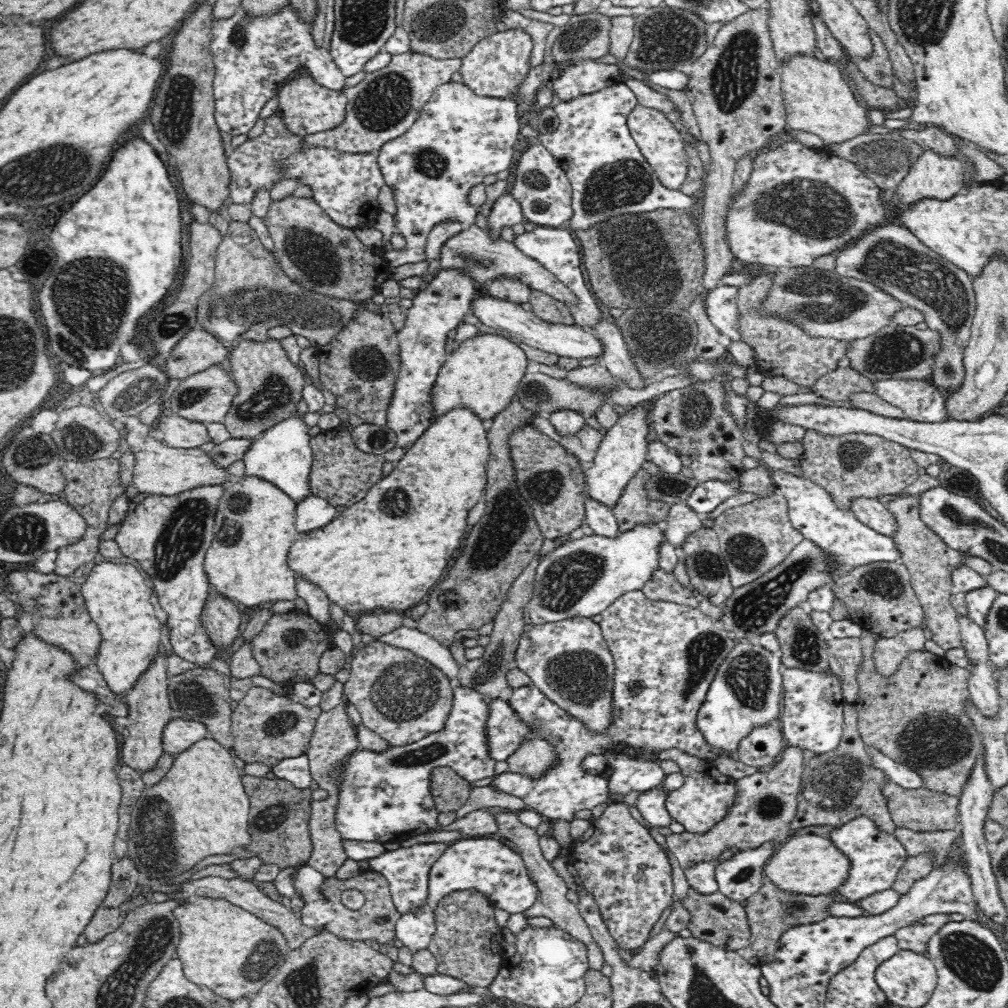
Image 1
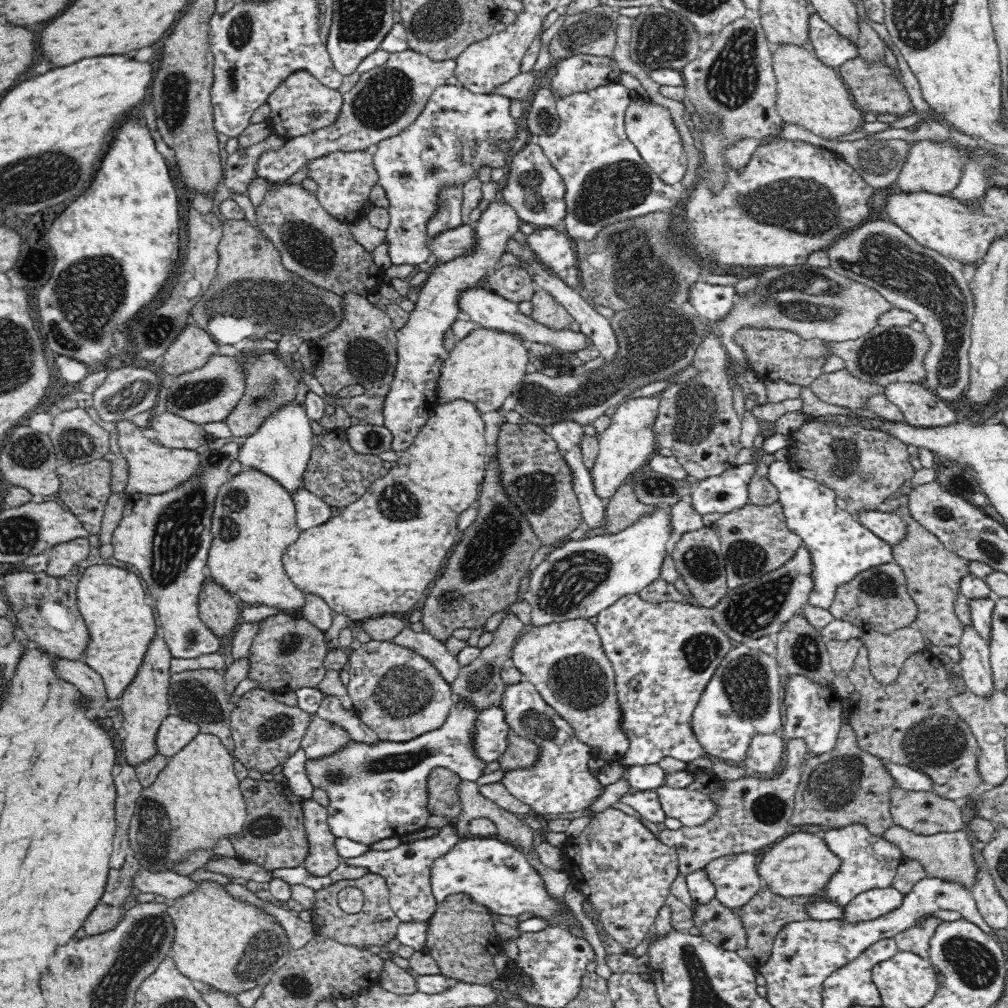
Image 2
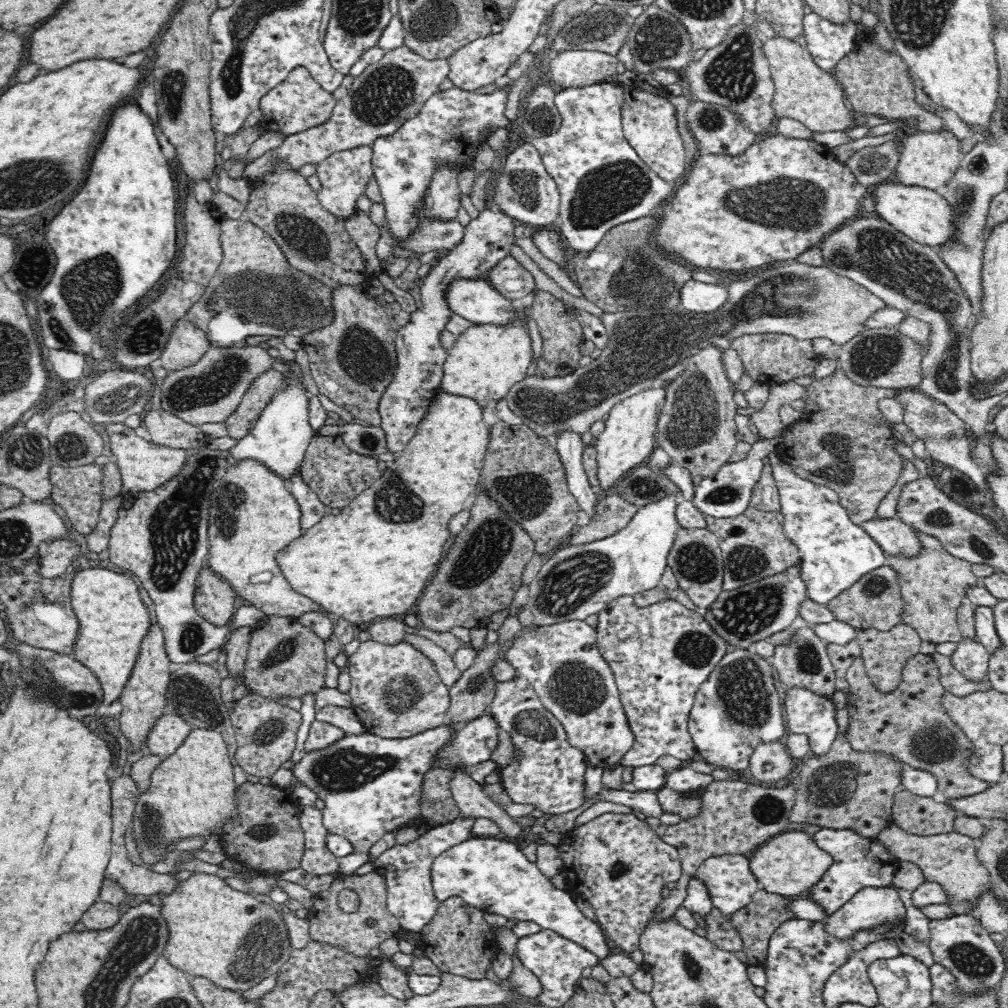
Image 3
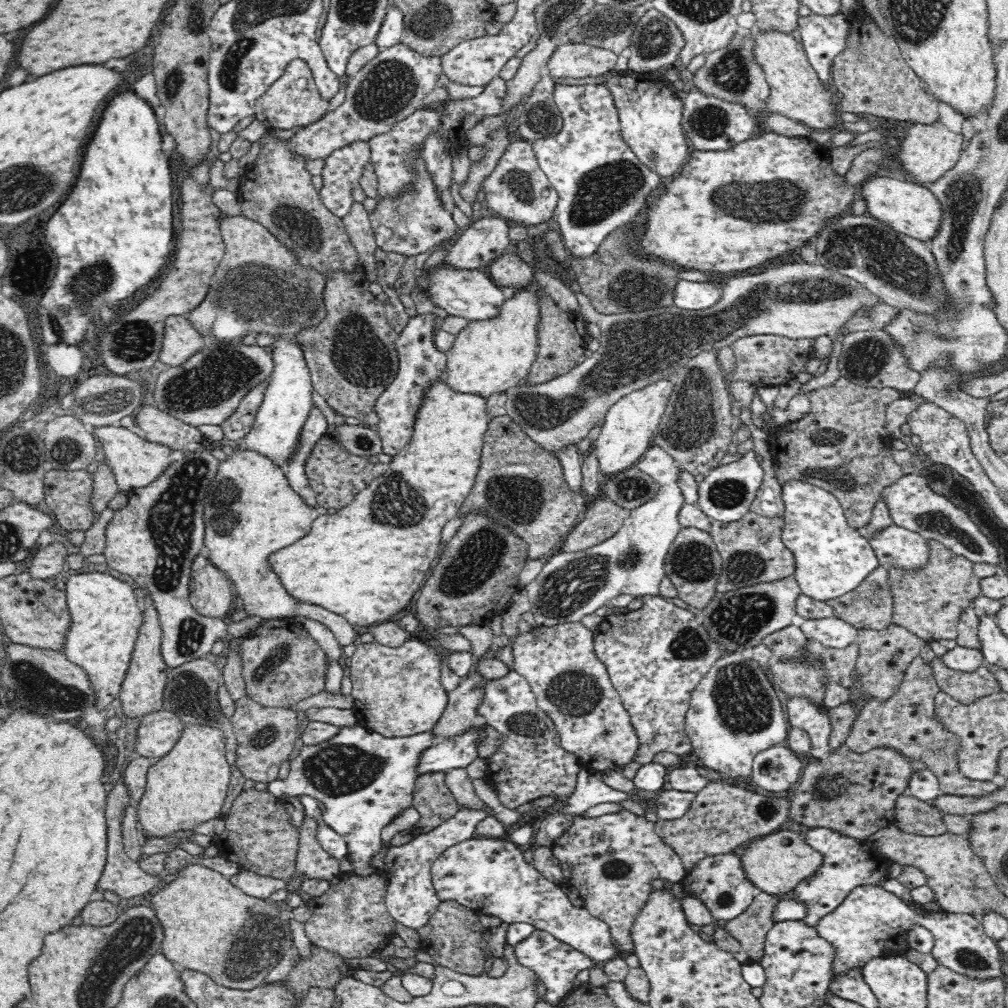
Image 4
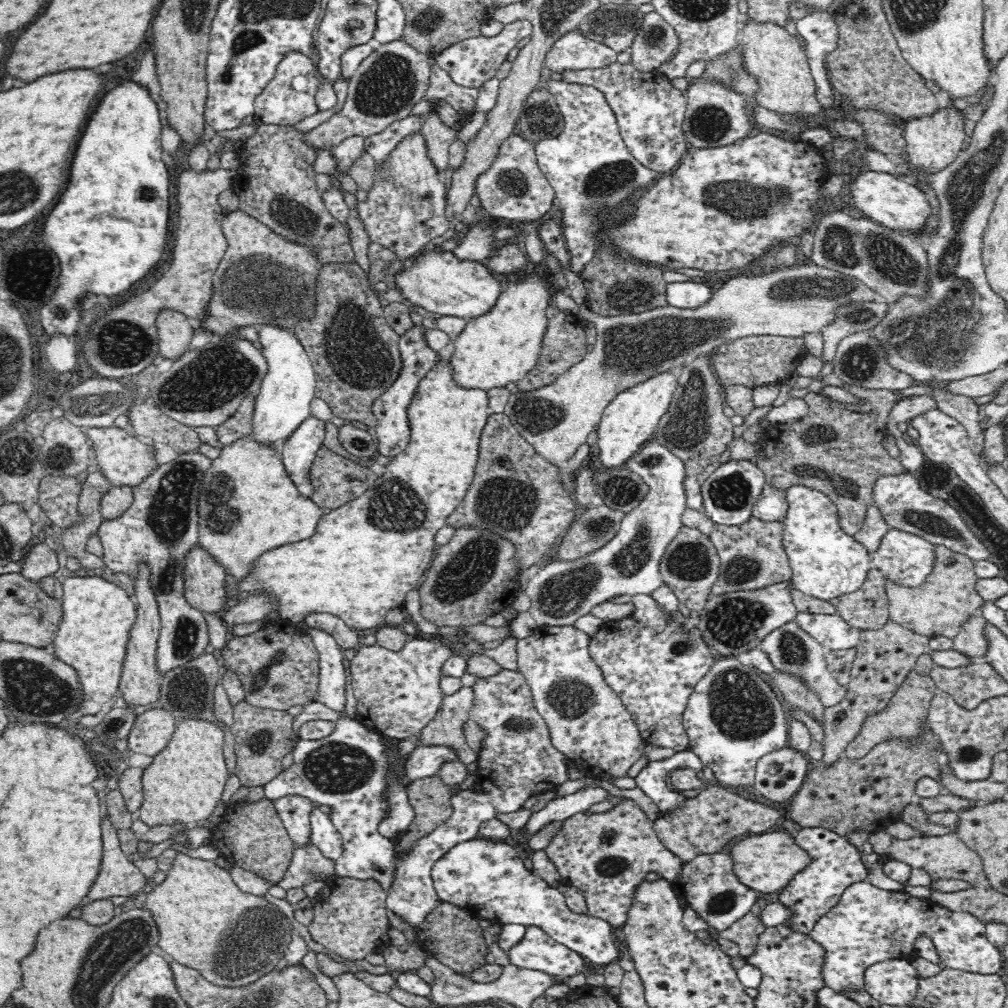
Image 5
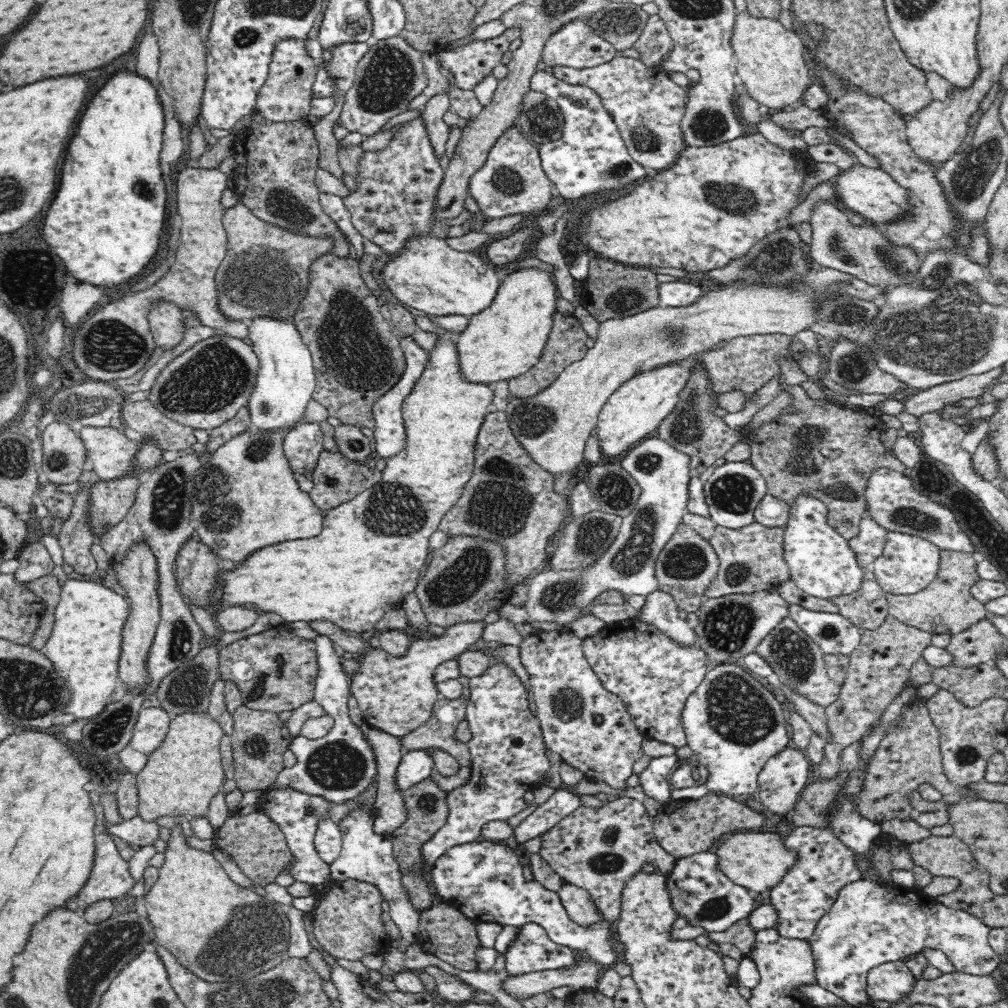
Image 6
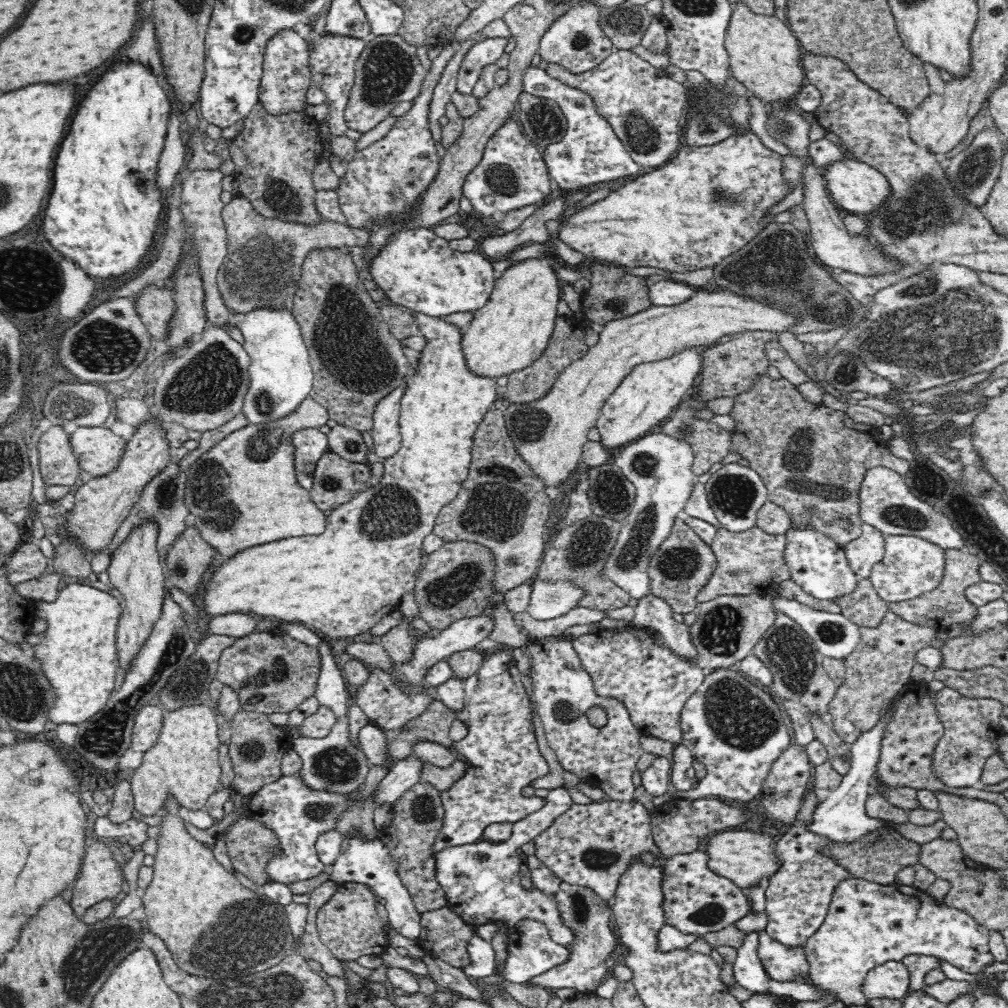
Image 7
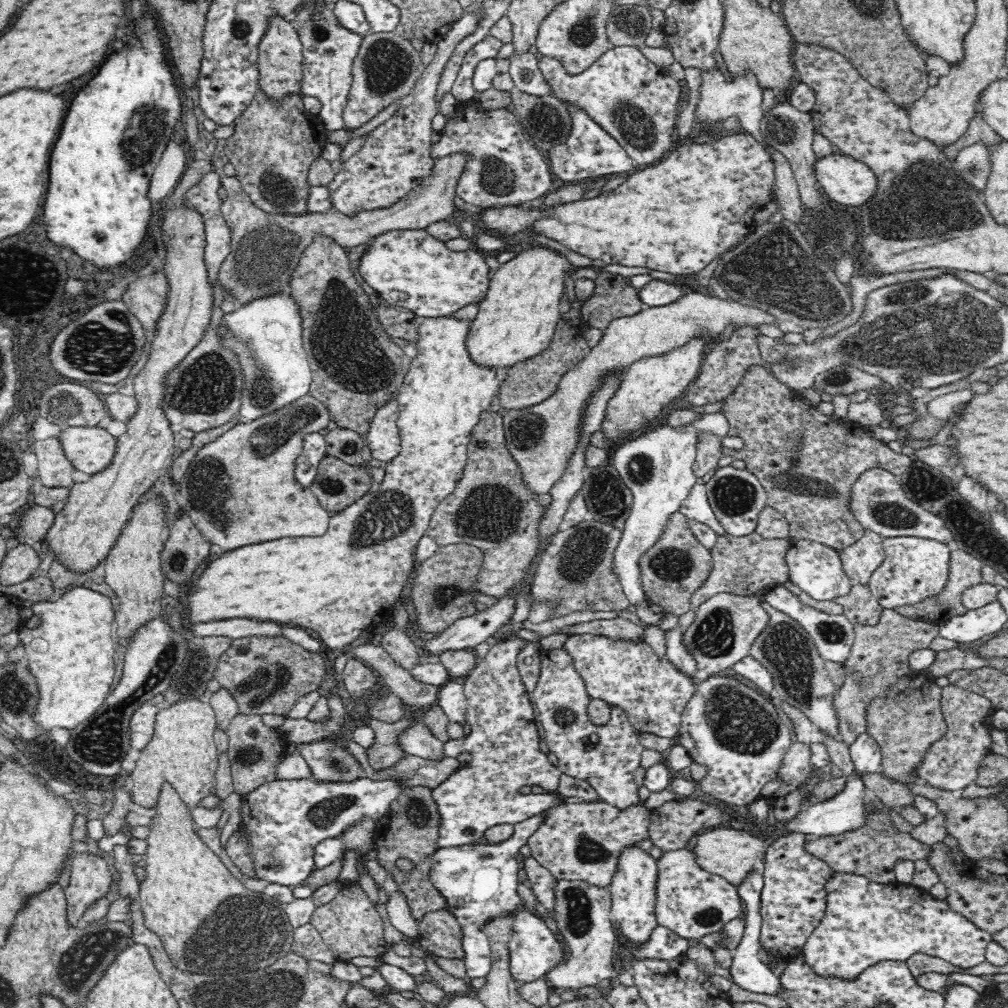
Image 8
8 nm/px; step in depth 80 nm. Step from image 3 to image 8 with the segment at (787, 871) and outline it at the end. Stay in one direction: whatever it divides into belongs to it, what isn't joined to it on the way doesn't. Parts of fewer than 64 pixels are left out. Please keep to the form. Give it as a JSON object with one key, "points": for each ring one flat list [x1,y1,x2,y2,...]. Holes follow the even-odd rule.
{"points":[[712,828,696,834,696,842,692,846,696,864,712,874,721,876,730,884,738,886,746,874,752,870,755,858,764,857,767,845,762,838,752,836,748,832,732,828]]}

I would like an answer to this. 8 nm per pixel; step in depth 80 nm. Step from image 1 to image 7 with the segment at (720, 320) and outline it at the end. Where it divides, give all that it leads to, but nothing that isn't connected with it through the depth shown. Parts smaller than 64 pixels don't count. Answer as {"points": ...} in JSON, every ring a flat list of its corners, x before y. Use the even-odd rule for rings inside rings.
{"points":[[663,278,648,286,648,299,651,306,674,306,686,302,690,296,698,291,697,288,679,283,671,279]]}

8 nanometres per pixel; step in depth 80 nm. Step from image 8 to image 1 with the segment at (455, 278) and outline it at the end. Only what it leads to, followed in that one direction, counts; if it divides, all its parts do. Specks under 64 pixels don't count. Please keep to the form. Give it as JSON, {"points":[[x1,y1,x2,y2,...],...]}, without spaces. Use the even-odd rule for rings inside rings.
{"points":[[474,294,470,304,470,310,478,321,498,332,508,332,513,340,524,342,528,346,534,346,544,350,544,352,552,352,558,356,572,356,572,358,592,358,592,356,600,356,602,354,602,345,591,332,575,325,550,324,537,318,532,312,526,312,519,304,494,298,489,294]]}

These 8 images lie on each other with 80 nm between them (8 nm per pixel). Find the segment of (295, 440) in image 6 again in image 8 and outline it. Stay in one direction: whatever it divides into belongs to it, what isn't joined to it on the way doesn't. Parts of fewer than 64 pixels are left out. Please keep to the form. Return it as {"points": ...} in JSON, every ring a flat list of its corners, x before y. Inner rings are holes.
{"points":[[319,433,305,436,302,452,295,462,296,480,307,487,314,482,322,458,326,456,326,441]]}

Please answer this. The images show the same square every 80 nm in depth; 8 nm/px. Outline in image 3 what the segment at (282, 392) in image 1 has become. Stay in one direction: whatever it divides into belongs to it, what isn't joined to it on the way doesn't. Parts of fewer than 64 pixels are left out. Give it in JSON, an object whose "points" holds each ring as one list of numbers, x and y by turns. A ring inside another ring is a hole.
{"points":[[275,369,263,372,250,385,237,409,223,422,230,438,244,438,262,414,264,406,270,402,272,394,282,388,284,377]]}

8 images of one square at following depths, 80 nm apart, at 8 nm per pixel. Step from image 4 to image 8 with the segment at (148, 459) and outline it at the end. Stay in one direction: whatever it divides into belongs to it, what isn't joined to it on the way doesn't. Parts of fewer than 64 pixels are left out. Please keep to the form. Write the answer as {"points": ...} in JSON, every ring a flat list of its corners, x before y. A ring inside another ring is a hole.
{"points":[[66,427,58,434,64,457,80,472,93,475,112,462,116,438,100,427]]}

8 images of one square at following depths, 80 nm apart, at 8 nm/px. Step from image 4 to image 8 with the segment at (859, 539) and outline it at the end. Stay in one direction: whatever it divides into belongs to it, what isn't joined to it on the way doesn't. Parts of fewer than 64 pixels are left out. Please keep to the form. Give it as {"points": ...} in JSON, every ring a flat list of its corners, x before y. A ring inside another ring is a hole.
{"points":[[810,540,790,541,786,554,789,582,798,586,805,594,814,600,834,601,850,593,854,583,846,576,842,569,839,553,832,548,826,548,822,544]]}

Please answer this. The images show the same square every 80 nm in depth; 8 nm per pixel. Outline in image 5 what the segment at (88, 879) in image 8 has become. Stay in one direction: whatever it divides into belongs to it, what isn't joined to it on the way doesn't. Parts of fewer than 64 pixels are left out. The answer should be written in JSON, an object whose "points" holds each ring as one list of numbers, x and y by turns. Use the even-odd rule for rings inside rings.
{"points":[[108,821,101,825,102,860,98,868,98,876,92,882,84,902,100,899,111,899,113,896,130,896,138,892,146,878,140,869,128,861,128,857,120,849,116,828]]}

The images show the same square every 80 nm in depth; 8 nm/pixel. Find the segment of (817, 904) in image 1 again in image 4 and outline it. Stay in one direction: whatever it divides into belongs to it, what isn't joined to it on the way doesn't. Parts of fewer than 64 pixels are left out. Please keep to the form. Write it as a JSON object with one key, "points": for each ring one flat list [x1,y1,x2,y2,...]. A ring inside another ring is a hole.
{"points":[[758,892,742,915,725,924,728,935,740,941,741,950,737,955,740,961,755,962,764,954,764,938,774,926,772,910,780,899,777,895]]}

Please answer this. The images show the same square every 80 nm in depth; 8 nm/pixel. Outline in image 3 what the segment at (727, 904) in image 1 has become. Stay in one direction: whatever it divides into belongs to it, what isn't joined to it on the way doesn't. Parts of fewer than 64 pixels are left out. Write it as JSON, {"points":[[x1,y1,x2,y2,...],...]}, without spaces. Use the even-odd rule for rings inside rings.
{"points":[[713,909,704,917,708,926,705,928,707,939,711,940,718,948,726,952,738,953,743,948,740,933,732,927,730,916,720,913,720,910]]}

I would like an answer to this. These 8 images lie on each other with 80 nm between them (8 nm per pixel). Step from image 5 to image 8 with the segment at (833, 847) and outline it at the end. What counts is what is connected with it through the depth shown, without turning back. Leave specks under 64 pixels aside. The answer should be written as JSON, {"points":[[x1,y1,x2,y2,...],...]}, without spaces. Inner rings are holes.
{"points":[[786,833,767,846,762,858,764,886,760,892,760,959,766,966,776,961,776,956,790,960,798,957,812,930,824,918,824,882,834,870,823,860,808,853,804,842,805,834]]}

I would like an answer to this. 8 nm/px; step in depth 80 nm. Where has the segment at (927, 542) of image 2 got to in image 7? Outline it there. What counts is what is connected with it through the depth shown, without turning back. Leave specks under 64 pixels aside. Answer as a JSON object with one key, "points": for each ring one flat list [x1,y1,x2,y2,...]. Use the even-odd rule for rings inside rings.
{"points":[[946,549,945,556,944,578,942,584,936,590,922,594,922,596,912,600,890,603,889,610,908,622,929,626,935,628,938,632,946,631,946,628,952,626,952,624,959,624,959,626,968,624,976,616,978,607,966,599,965,591,970,586,982,581,979,574,981,562,976,556,964,552,962,549]]}

